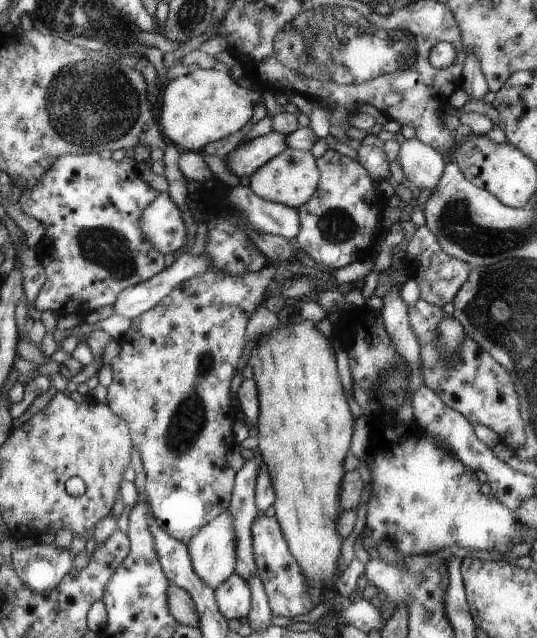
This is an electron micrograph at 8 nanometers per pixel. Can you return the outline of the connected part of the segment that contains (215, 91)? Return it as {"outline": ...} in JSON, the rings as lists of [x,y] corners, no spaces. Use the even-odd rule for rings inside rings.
{"outline":[[[193,66],[190,73],[166,81],[160,97],[158,122],[166,141],[180,150],[200,152],[207,143],[238,131],[252,115],[248,90],[234,83],[228,73]]]}

